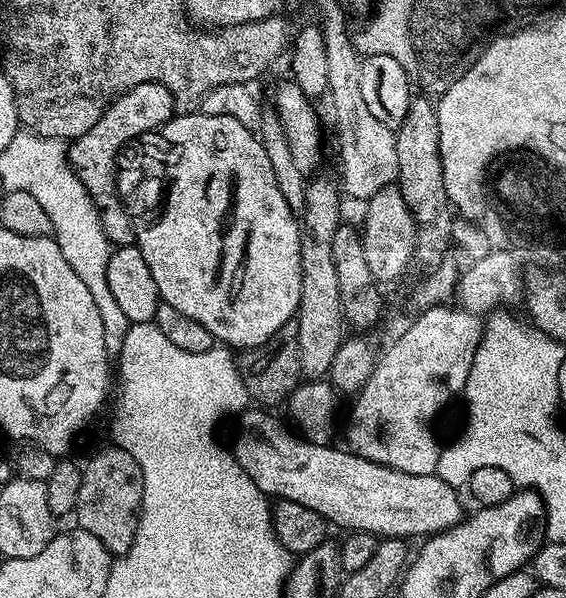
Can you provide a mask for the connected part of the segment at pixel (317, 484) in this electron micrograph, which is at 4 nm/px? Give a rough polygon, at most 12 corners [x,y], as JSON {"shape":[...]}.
{"shape":[[241,412],[236,461],[271,500],[413,541],[462,522],[438,474],[312,445]]}

